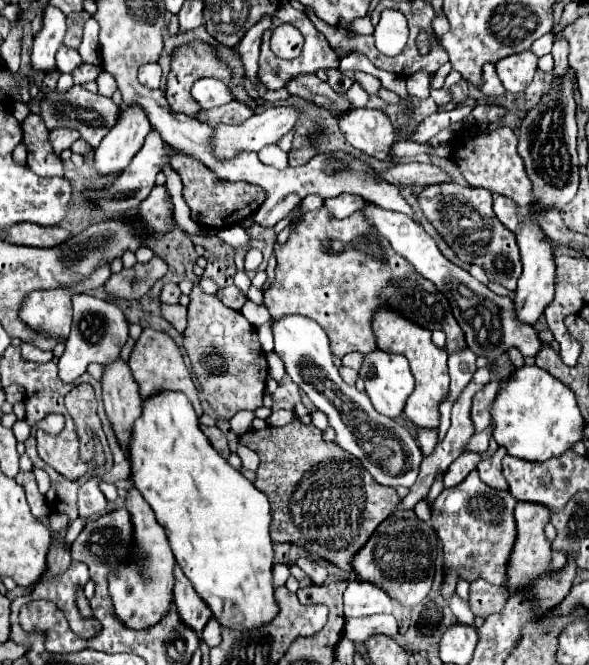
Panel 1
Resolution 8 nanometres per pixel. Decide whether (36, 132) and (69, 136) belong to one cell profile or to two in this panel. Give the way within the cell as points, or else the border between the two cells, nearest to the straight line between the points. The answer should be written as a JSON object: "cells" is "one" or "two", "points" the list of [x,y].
{"cells":"two","points":[[50,130],[50,143],[52,144],[52,147],[54,148],[56,155],[60,156]]}

